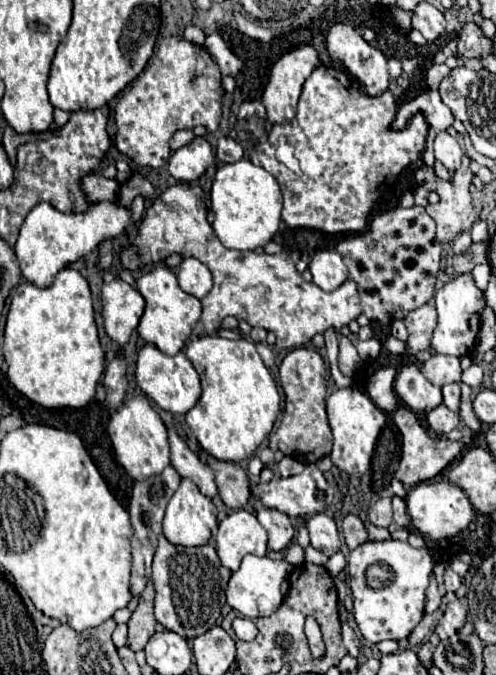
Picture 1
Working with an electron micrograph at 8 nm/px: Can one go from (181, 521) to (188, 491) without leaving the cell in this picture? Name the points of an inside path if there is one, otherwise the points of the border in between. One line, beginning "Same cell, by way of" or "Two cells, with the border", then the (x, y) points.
Same cell, by way of (186, 506)

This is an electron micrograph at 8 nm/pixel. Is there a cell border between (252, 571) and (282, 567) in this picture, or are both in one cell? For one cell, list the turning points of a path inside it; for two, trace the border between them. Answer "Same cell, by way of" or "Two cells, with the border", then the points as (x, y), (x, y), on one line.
Same cell, by way of (267, 571)

